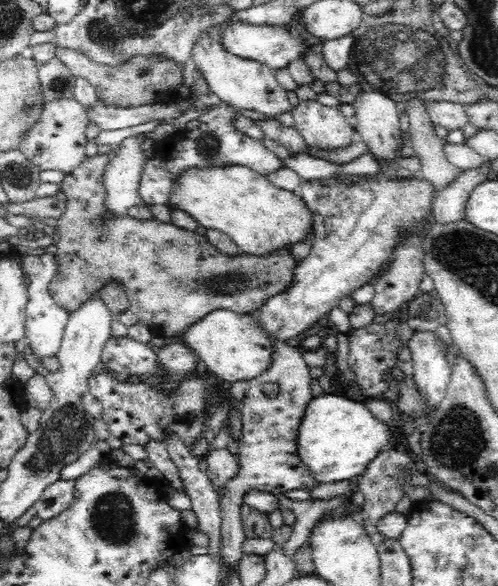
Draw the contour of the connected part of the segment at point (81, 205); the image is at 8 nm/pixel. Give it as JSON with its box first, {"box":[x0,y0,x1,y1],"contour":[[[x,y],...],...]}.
{"box":[49,154,300,337],"contour":[[[104,154],[87,157],[80,166],[66,173],[58,184],[67,200],[64,215],[58,219],[54,232],[54,244],[58,247],[54,256],[59,263],[59,274],[52,280],[49,292],[58,305],[68,309],[68,314],[78,310],[84,301],[92,298],[92,294],[101,294],[101,290],[110,282],[119,282],[126,290],[129,309],[138,316],[140,324],[150,328],[154,335],[178,337],[213,310],[226,309],[250,314],[260,309],[272,296],[288,290],[296,265],[300,264],[292,258],[290,249],[278,250],[266,257],[254,257],[246,253],[230,256],[216,250],[205,235],[178,228],[173,223],[157,222],[153,218],[135,220],[130,216],[108,219],[108,212],[104,209],[103,183],[108,159],[109,155]]]}

